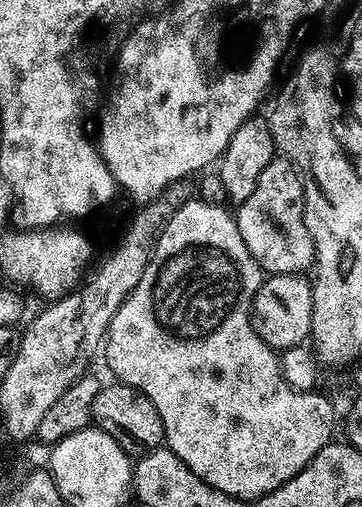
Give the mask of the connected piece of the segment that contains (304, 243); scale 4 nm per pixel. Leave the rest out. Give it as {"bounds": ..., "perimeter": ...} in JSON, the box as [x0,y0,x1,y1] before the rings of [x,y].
{"bounds":[237,157,315,275],"perimeter":[[[276,157],[257,177],[257,189],[237,207],[241,237],[264,272],[272,275],[297,275],[312,270],[315,242],[303,220],[304,176],[292,160]]]}

